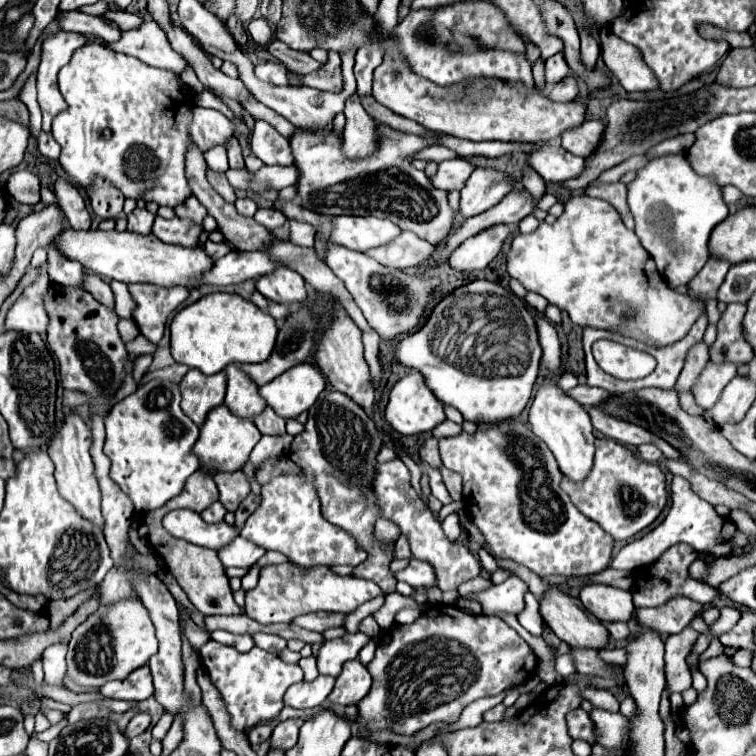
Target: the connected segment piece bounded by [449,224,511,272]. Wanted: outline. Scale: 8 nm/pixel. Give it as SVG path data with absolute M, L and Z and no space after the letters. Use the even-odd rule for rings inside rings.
M497 224L479 232L473 238L467 238L449 258L449 264L457 272L473 272L483 270L487 264L501 252L505 238L511 234L509 226Z

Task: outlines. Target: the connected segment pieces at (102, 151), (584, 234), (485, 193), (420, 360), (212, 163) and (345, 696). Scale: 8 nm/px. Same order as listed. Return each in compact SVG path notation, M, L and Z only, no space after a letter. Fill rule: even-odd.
M99 42L77 48L71 62L59 72L59 90L67 102L67 110L53 118L51 134L61 146L59 164L67 176L85 192L93 188L95 178L111 182L125 198L157 202L159 206L177 208L193 196L185 176L185 154L193 140L189 134L195 94L181 88L179 74L171 70L151 68L127 54L109 50ZM103 130L111 130L111 138L103 138Z
M575 194L569 202L565 202L565 212L557 218L555 224L541 222L539 228L531 234L517 234L507 254L507 272L527 290L541 294L551 304L565 310L573 324L581 328L619 332L657 348L675 344L677 340L685 338L695 320L705 312L699 300L687 294L679 294L665 284L655 268L655 262L639 244L635 232L625 228L619 212L609 202L591 198L587 194Z
M475 168L469 176L465 188L461 190L459 212L469 218L477 216L491 206L495 206L507 192L509 192L507 174L493 170L493 168Z
M505 294L509 298L509 302L515 306L515 310L521 314L521 318L525 320L527 328L525 334L531 336L531 362L527 366L527 370L519 376L505 376L505 378L479 378L473 374L465 374L463 370L455 368L453 364L443 362L439 356L435 356L429 348L429 336L433 332L433 328L439 324L437 318L429 318L417 332L405 334L401 338L397 338L395 342L395 360L407 368L413 368L417 372L423 374L425 384L431 388L431 392L445 404L451 404L453 408L457 408L465 420L471 422L499 422L499 420L507 420L513 416L519 416L521 410L525 408L533 384L537 380L537 372L539 372L539 360L541 360L541 344L539 344L539 334L537 334L537 326L535 326L535 316L533 312L527 308L527 304L517 298L515 294Z
M221 146L211 148L209 152L205 152L205 160L207 160L207 164L209 164L209 168L211 168L213 172L225 174L225 172L229 170L229 164L227 164L227 152L225 152Z
M359 658L343 664L341 674L337 676L333 692L327 696L327 702L349 706L359 702L371 688L371 674L361 664Z

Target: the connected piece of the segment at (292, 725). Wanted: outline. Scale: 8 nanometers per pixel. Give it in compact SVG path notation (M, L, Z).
M285 720L281 724L277 724L273 728L273 734L269 738L269 744L273 750L283 750L287 752L289 748L293 748L297 744L297 736L299 736L299 728L301 728L303 720Z

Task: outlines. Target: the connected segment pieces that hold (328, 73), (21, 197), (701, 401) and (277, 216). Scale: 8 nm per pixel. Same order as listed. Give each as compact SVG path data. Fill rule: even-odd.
M329 52L329 60L327 64L311 74L297 74L299 82L305 86L311 86L318 90L331 91L339 93L343 89L343 82L341 82L341 58L337 52Z
M27 170L13 172L7 180L7 194L21 204L33 206L39 202L39 178Z
M709 362L707 368L701 372L695 392L693 392L697 404L703 406L705 410L712 408L720 398L723 388L735 374L737 374L737 366L731 362L727 364Z
M263 208L263 210L257 210L257 214L253 216L255 222L259 222L261 226L265 226L267 230L275 230L279 228L287 218L283 212L275 210L275 208Z

